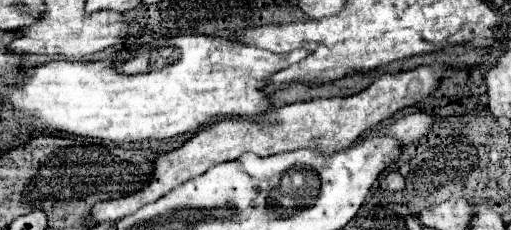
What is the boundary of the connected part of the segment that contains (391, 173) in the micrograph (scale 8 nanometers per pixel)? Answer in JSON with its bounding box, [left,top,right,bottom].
[380,170,404,190]

